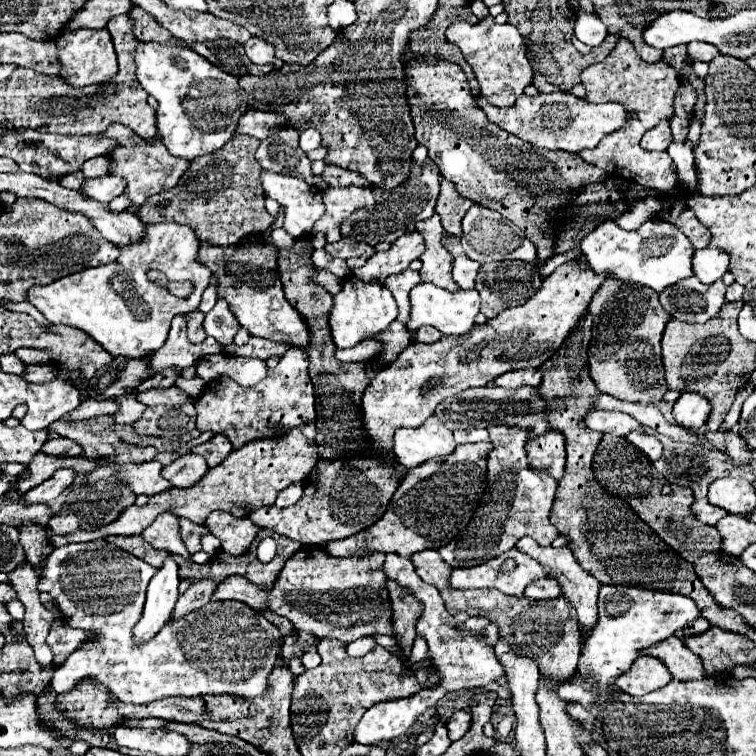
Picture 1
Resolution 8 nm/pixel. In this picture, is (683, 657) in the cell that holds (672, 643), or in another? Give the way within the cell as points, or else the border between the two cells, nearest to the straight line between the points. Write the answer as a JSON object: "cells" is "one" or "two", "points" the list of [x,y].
{"cells":"one","points":[[678,650]]}

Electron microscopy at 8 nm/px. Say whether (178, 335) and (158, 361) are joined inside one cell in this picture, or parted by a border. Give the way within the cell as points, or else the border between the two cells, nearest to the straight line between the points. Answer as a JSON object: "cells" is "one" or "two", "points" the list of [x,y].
{"cells":"one","points":[[168,347]]}

